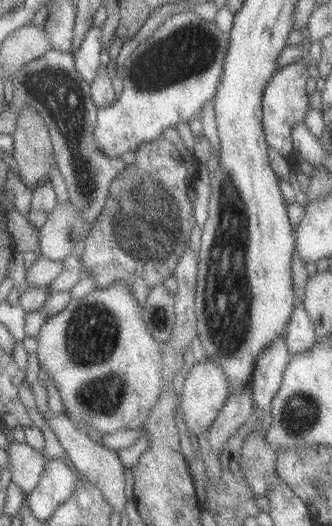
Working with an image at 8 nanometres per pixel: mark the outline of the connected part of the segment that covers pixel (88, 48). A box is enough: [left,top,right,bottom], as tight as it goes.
[72,25,101,83]

